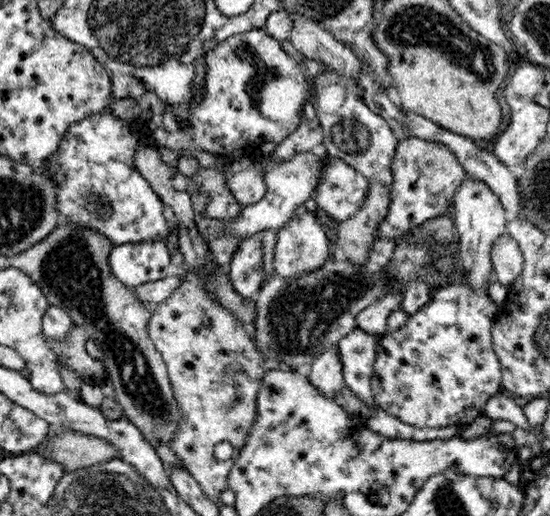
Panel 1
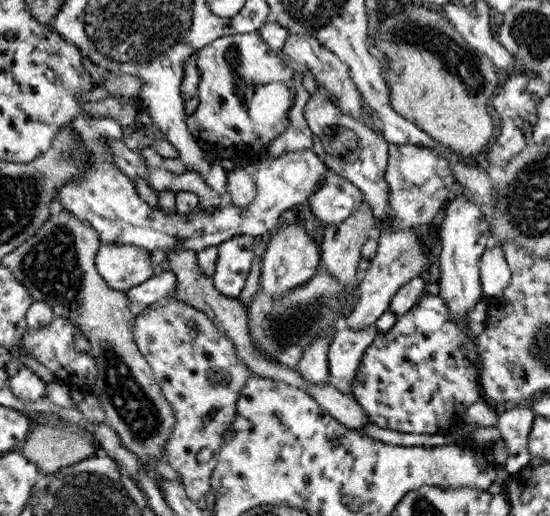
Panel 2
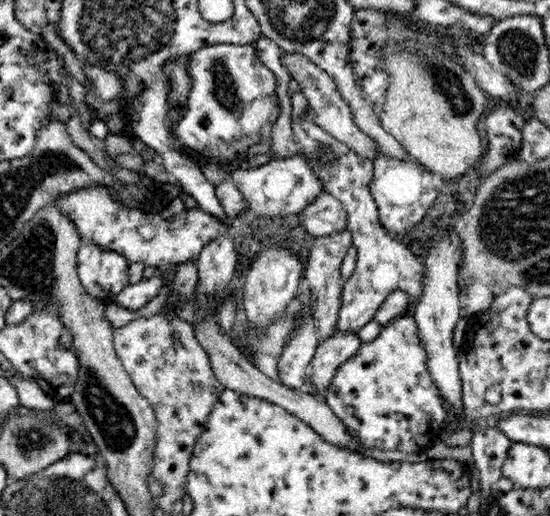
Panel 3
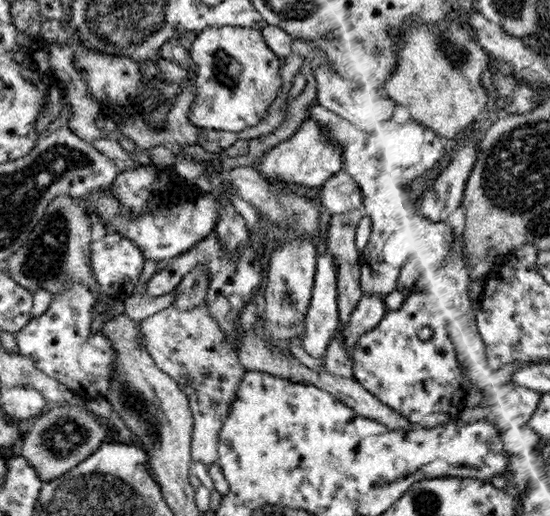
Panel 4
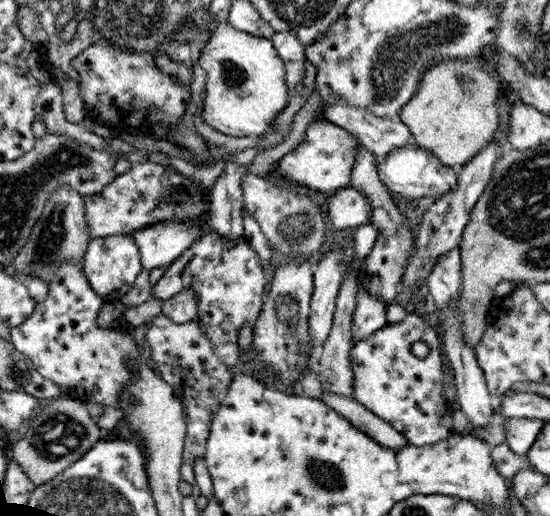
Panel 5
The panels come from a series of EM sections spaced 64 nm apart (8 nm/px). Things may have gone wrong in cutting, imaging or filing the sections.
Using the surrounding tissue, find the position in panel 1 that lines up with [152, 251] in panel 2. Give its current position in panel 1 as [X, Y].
[165, 249]

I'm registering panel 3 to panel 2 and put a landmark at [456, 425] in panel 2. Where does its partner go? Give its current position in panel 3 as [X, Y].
[431, 443]

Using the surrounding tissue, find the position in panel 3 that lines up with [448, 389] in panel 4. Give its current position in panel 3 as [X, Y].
[419, 423]

